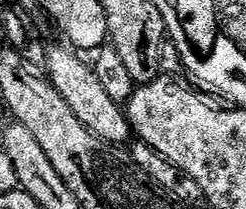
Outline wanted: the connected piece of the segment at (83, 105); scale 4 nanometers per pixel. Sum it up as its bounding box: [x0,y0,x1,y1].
[48,47,132,145]

